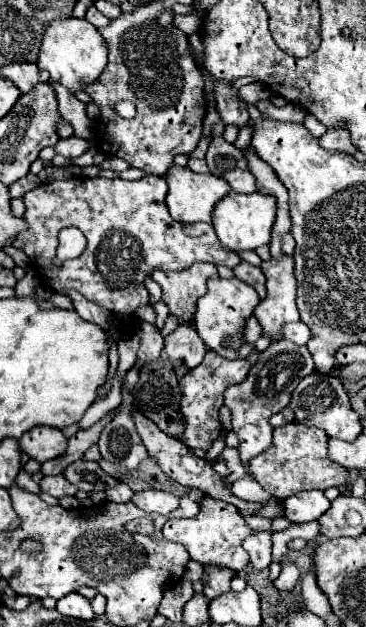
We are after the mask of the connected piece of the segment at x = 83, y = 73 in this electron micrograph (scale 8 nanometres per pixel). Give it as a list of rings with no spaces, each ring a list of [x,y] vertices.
[[[62,19],[46,27],[42,47],[38,53],[38,67],[50,73],[52,83],[60,83],[70,93],[78,93],[94,83],[108,63],[108,47],[104,37],[86,19]]]

